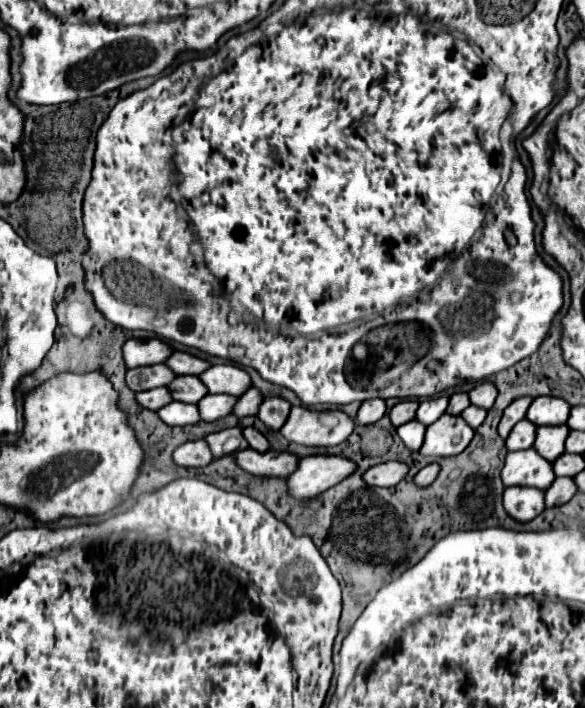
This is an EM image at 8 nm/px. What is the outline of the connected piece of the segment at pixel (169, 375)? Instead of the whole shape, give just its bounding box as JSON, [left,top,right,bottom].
[125,364,175,392]

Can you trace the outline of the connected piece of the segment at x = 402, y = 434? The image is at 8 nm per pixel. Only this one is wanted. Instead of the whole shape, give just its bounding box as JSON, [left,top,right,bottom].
[397,420,425,452]

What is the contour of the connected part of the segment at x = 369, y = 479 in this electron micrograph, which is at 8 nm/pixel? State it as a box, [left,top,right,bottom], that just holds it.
[363,462,407,486]

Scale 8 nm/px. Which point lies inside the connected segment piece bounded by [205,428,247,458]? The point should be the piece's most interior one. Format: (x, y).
(215, 441)

